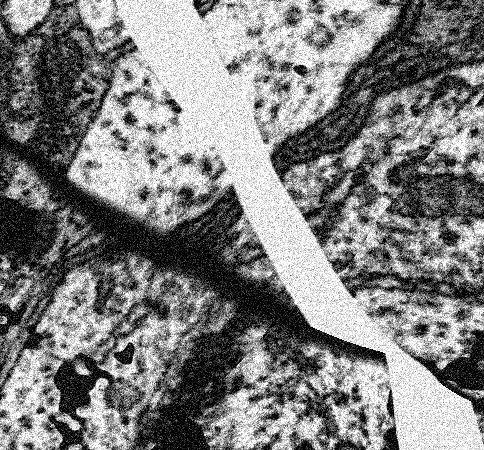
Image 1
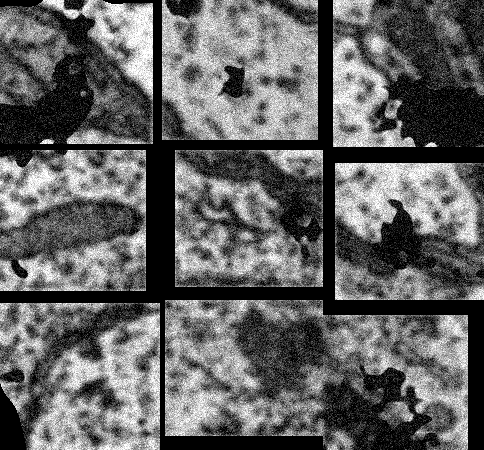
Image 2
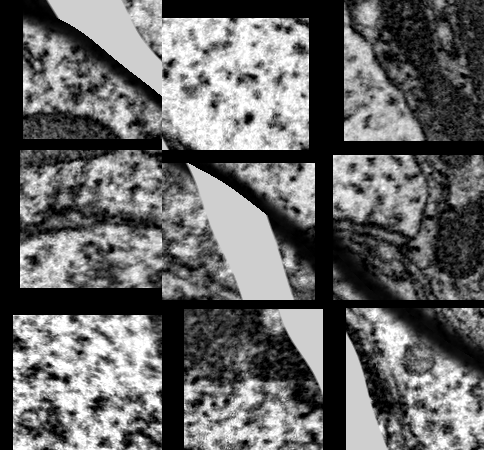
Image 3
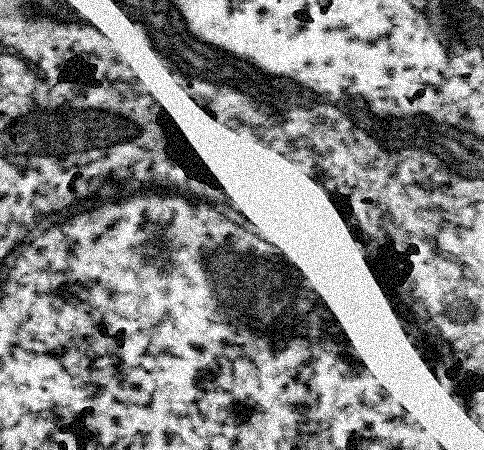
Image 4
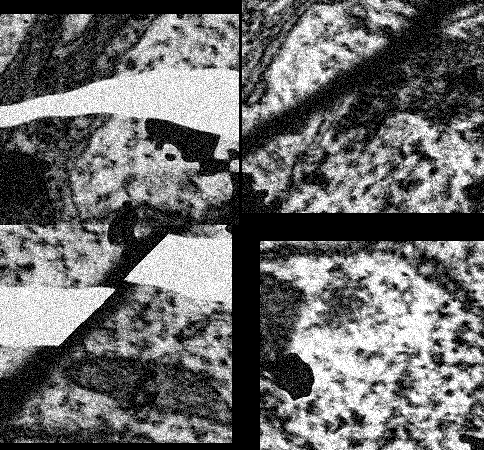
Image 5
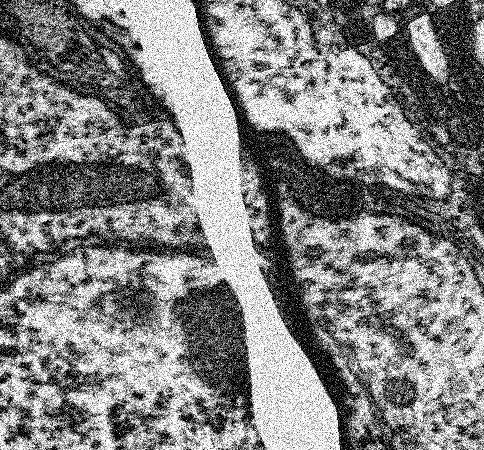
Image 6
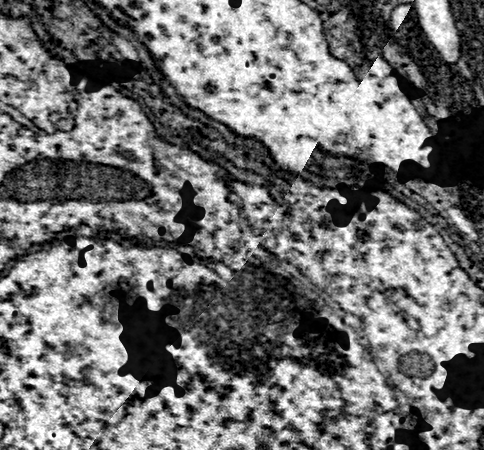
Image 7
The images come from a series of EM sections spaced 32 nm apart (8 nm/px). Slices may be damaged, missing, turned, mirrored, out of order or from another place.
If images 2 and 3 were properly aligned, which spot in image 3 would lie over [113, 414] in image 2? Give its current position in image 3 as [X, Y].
[19, 353]

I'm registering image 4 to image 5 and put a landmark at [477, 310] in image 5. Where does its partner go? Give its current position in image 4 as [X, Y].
[32, 232]

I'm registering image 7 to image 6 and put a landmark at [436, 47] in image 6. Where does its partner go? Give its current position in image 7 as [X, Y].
[446, 20]

